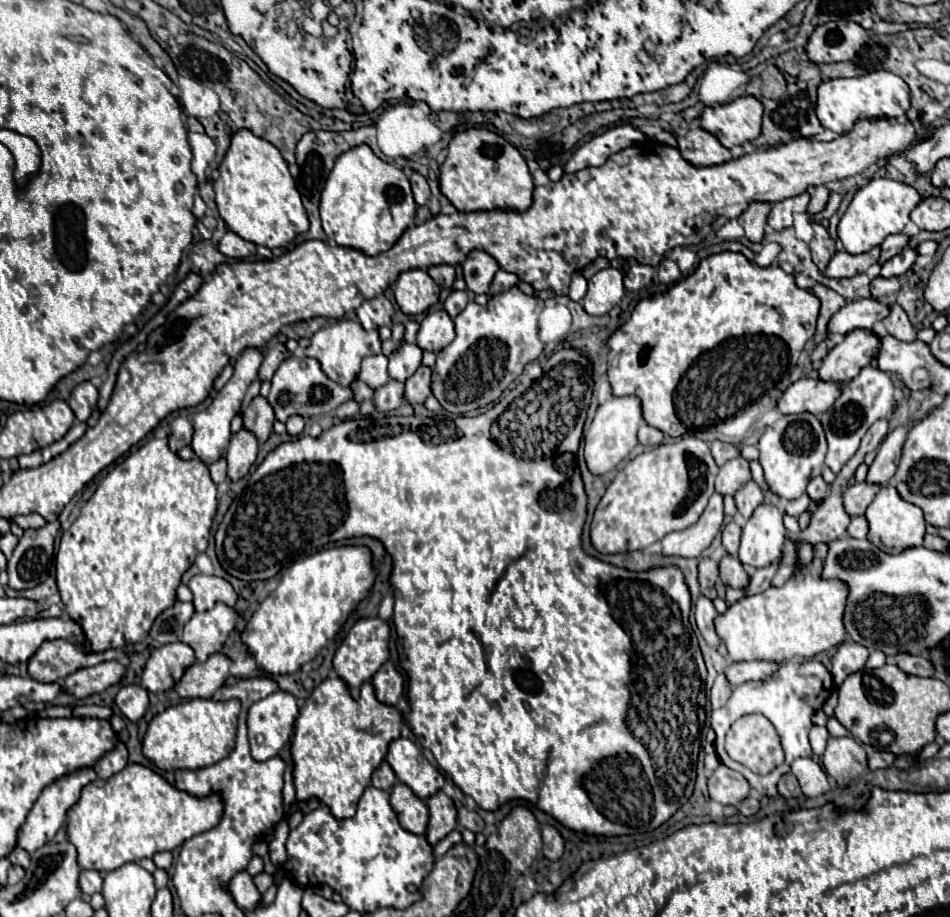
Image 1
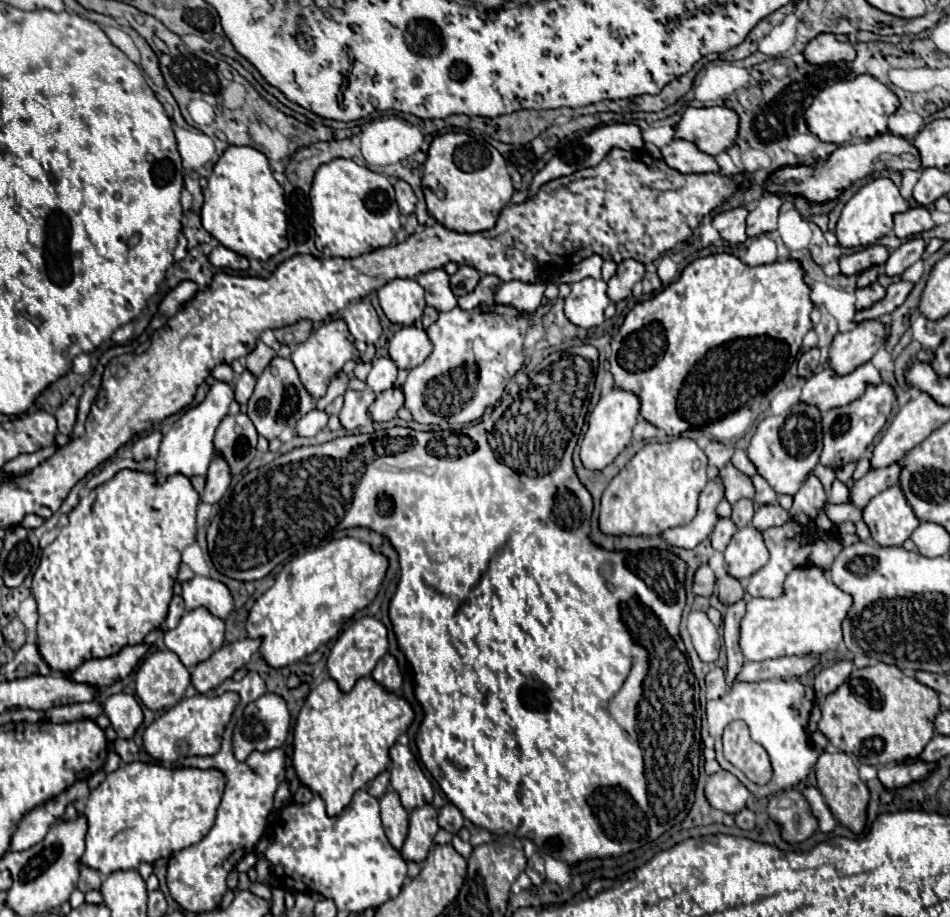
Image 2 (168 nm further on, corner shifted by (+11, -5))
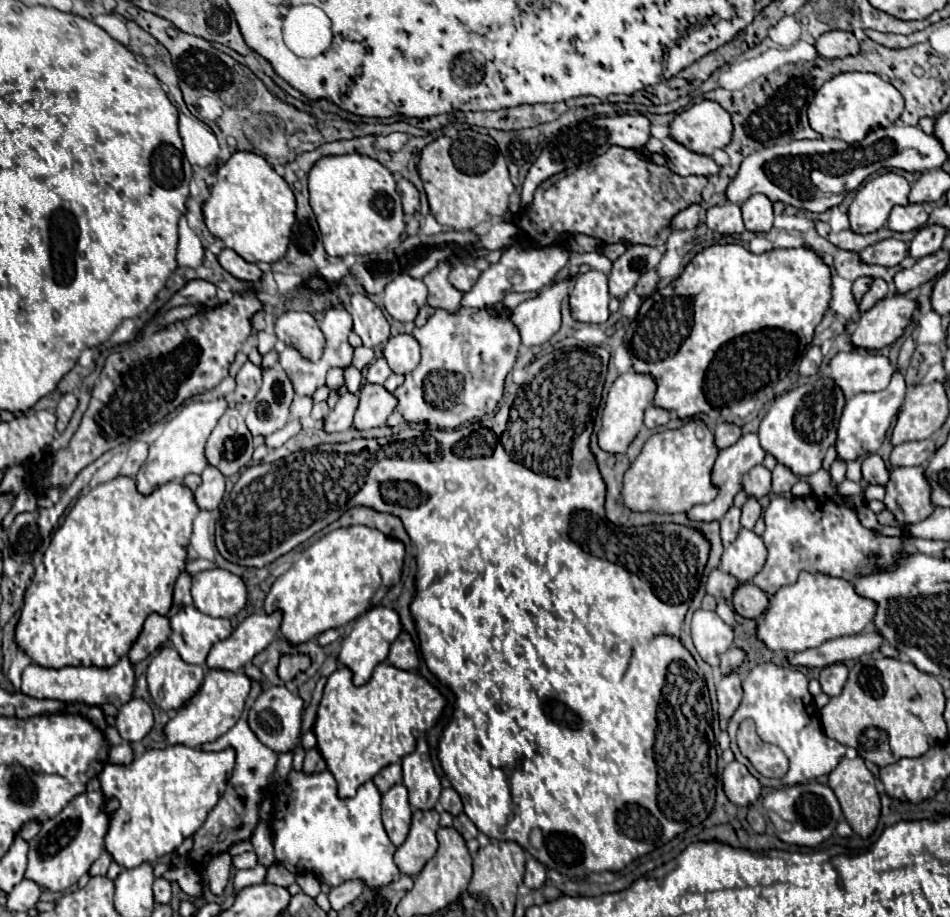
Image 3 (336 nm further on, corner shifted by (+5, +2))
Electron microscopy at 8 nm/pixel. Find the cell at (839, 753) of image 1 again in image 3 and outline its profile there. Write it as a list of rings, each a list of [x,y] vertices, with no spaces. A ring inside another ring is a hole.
[[[842,757],[838,767],[834,771],[830,771],[828,775],[828,785],[830,789],[836,793],[844,817],[850,823],[850,827],[860,835],[860,837],[868,837],[872,835],[872,831],[876,829],[878,817],[880,817],[880,797],[878,797],[878,789],[876,789],[876,779],[874,775],[866,769],[864,759],[856,757],[856,759],[848,759]]]

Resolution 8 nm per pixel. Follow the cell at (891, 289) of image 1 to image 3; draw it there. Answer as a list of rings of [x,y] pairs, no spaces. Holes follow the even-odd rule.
[[[874,279],[874,283],[870,285],[870,291],[862,297],[862,301],[860,301],[860,311],[864,313],[864,311],[868,311],[868,309],[872,309],[878,301],[882,301],[884,297],[888,295],[888,283],[884,281],[884,279]]]

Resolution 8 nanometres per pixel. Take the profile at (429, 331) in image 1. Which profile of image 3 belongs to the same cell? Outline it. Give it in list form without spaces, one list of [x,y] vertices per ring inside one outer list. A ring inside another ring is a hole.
[[[398,333],[386,343],[384,357],[394,373],[406,375],[420,363],[420,345],[410,333]]]

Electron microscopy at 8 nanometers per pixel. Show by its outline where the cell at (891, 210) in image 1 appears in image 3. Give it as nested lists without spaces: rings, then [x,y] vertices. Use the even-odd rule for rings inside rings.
[[[892,171],[866,181],[850,203],[850,229],[860,235],[882,229],[894,205],[908,205],[908,193],[908,181]]]

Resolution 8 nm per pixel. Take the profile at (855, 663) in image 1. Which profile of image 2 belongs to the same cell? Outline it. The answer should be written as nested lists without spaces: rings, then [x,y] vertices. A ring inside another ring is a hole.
[[[838,660],[832,666],[824,668],[816,680],[814,680],[814,690],[816,690],[816,698],[826,698],[830,692],[834,692],[852,672],[852,662],[848,660]]]

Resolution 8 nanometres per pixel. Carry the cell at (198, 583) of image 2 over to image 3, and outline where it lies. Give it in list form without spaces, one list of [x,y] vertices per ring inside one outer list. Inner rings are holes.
[[[214,567],[192,577],[192,599],[210,617],[232,617],[246,605],[246,587],[240,577]]]

